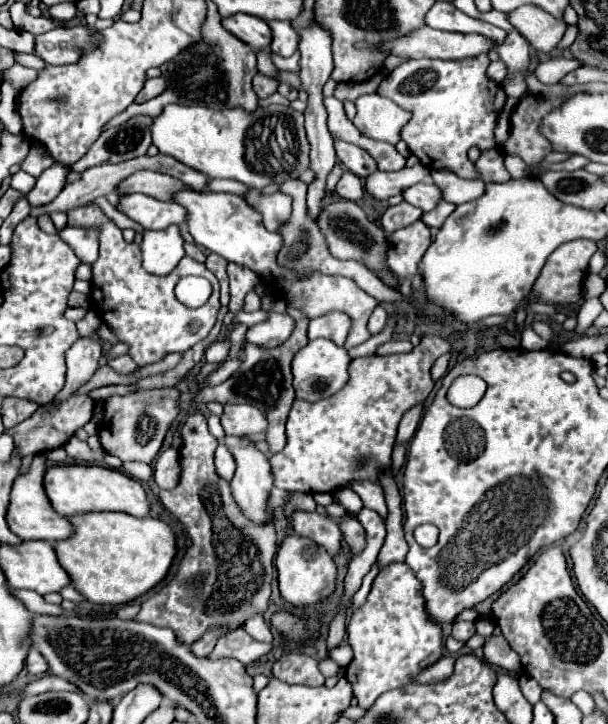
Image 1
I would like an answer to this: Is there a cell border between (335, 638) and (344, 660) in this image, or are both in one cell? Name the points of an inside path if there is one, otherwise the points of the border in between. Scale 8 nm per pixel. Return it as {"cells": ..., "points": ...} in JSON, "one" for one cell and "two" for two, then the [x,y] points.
{"cells":"two","points":[[329,655],[331,654],[331,651],[334,651],[343,642]]}

